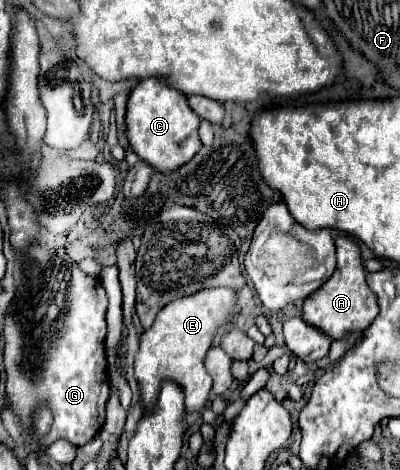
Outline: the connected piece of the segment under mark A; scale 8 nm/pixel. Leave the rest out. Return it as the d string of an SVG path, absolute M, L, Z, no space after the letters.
M338 237L336 259L338 263L336 263L334 275L318 291L314 291L314 295L310 295L304 301L304 309L302 309L302 319L312 327L324 331L332 339L340 339L348 331L362 333L378 315L376 295L366 283L366 267L364 267L358 243L348 237Z

